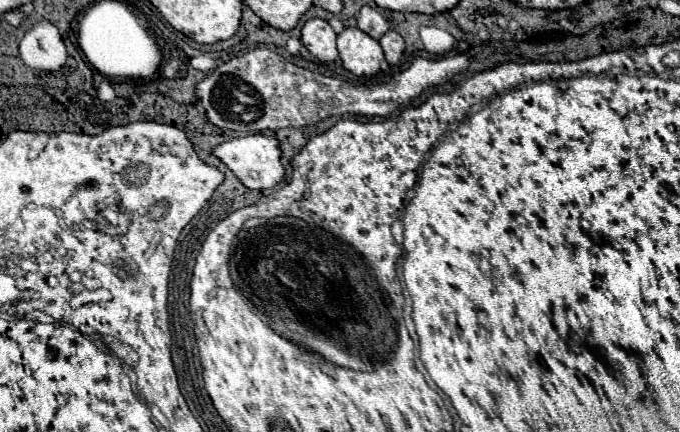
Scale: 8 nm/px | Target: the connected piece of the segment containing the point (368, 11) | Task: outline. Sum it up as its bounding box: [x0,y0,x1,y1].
[357,7,389,39]

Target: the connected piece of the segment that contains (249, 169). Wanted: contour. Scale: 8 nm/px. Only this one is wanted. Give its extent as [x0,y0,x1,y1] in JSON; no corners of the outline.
[213,135,285,189]

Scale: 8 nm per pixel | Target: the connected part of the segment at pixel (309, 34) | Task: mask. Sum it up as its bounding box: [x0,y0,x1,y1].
[301,19,339,63]

